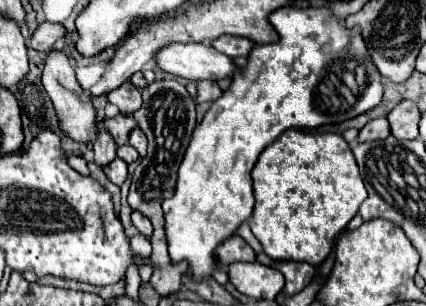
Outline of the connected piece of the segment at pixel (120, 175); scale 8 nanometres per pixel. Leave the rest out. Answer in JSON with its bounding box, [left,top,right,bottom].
[103,157,127,185]

